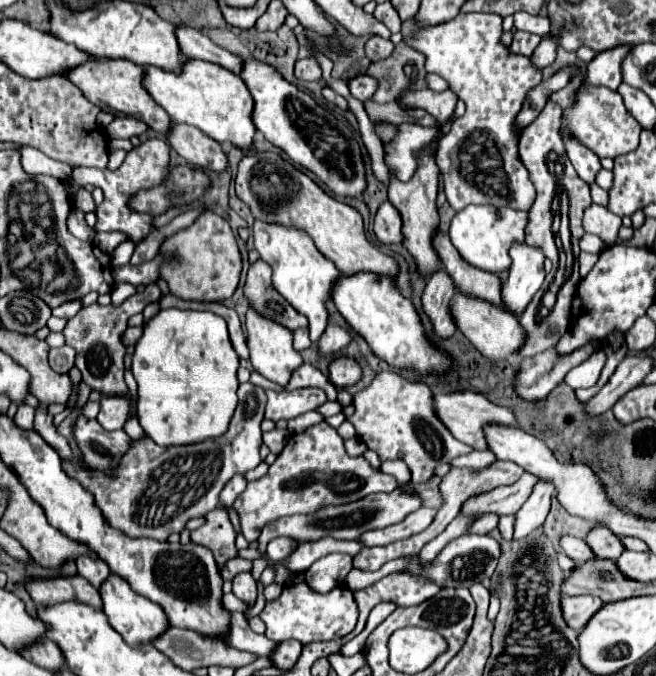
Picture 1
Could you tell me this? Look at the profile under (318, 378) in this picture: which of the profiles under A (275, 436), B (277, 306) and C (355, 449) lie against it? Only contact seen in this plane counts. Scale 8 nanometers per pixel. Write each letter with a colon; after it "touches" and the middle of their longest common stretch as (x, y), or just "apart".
A: apart
B: apart
C: apart

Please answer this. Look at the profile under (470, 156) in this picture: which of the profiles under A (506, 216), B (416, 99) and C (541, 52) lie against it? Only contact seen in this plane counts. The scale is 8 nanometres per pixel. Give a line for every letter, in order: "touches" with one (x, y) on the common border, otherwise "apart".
A: touches (491, 206)
B: touches (454, 93)
C: touches (535, 63)

